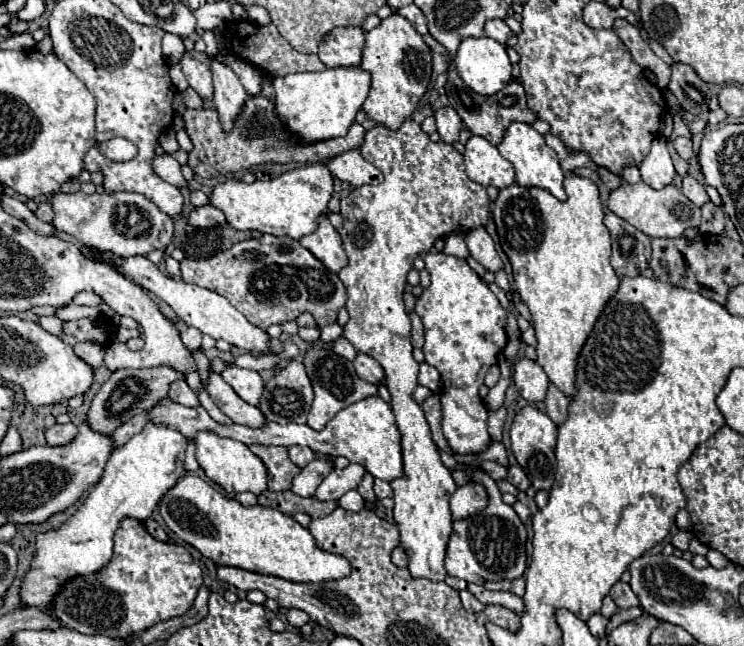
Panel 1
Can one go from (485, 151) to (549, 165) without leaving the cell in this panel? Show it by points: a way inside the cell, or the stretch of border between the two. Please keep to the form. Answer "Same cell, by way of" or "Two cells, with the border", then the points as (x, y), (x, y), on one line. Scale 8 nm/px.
Two cells, with the border (497, 146), (499, 152), (501, 153), (501, 156), (509, 160), (509, 162), (511, 162), (511, 164), (513, 165), (513, 168), (515, 169), (516, 183)

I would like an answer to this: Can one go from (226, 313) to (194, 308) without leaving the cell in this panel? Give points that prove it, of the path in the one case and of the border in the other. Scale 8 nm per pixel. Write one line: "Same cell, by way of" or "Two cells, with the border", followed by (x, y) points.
Same cell, by way of (210, 311)

